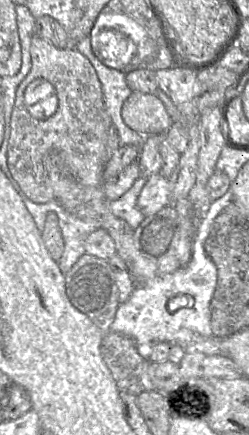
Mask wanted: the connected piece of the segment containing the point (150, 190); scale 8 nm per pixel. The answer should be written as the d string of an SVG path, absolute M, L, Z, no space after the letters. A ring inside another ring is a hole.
M161 174L150 176L138 196L138 209L147 217L157 213L168 204L170 204L169 179Z

